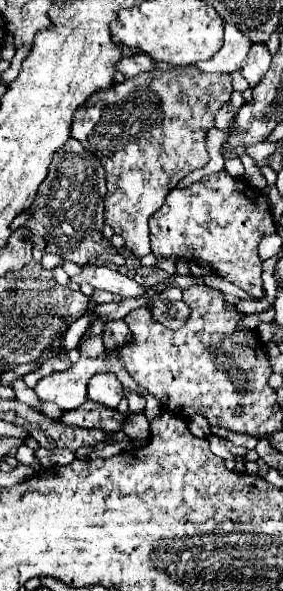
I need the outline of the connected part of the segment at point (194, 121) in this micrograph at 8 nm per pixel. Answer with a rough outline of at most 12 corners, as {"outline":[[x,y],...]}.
{"outline":[[194,65],[96,93],[70,137],[106,171],[104,221],[148,219],[210,161],[230,73]]}

